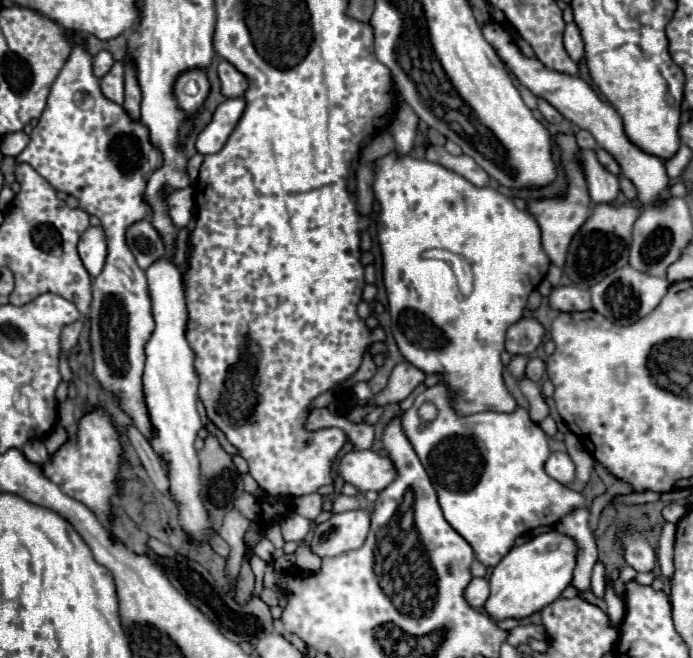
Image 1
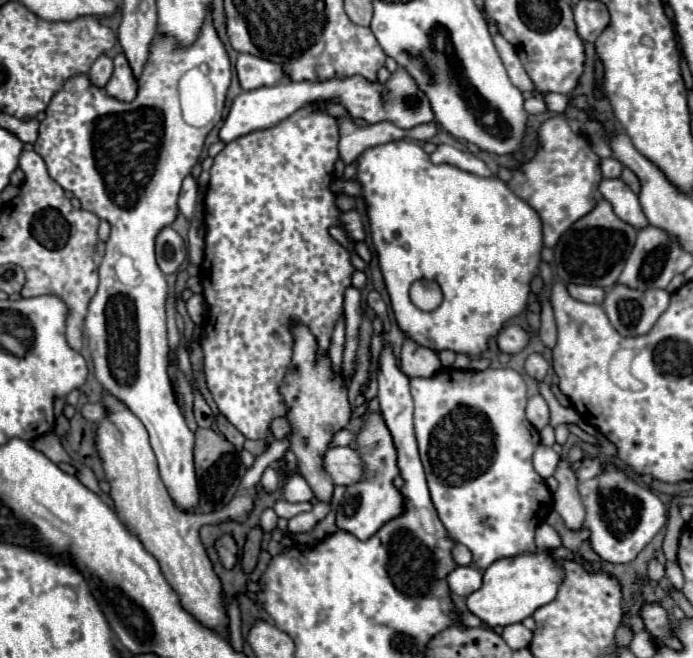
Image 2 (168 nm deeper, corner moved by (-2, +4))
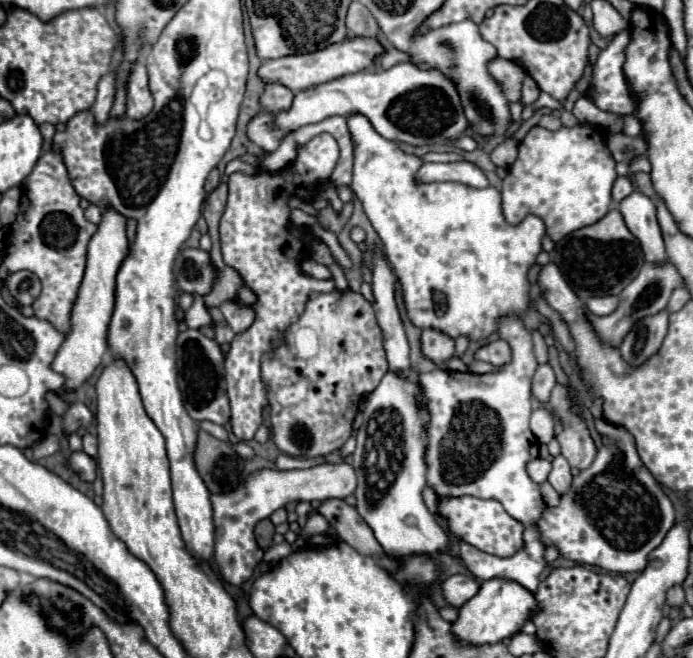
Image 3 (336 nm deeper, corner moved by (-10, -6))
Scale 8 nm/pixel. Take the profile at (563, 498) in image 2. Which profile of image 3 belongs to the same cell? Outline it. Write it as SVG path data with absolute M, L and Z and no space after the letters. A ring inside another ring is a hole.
M556 456L552 460L552 472L548 476L548 482L552 484L552 488L558 494L566 494L566 490L570 490L570 482L572 482L572 472L570 472L570 464L566 462L566 458Z

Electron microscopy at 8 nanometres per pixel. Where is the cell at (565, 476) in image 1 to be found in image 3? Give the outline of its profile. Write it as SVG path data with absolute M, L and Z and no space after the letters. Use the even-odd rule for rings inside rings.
M536 458L532 462L528 462L528 476L542 484L548 480L548 474L550 474L550 460L544 460L544 458Z

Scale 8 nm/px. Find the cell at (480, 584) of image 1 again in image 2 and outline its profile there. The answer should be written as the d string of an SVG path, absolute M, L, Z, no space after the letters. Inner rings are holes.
M456 566L448 576L450 592L456 596L468 596L470 592L476 592L482 586L482 574L472 566Z

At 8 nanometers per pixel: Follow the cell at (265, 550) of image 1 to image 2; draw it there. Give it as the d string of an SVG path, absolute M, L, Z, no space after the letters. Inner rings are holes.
M266 508L266 510L262 512L262 518L260 518L260 526L262 526L262 530L264 530L264 532L270 532L272 528L276 528L276 520L278 520L276 512L274 512L272 508Z

